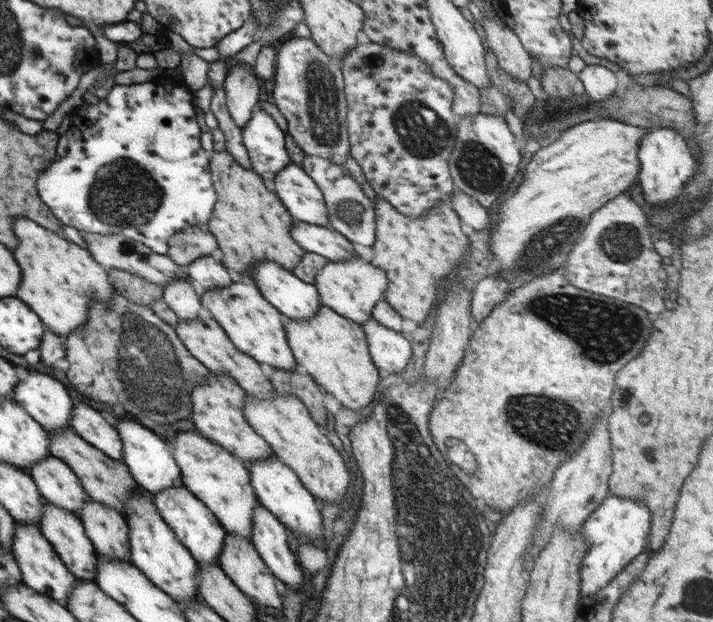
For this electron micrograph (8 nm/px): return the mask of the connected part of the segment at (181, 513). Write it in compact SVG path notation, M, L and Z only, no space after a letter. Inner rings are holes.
M172 486L168 490L162 490L154 499L160 516L171 526L176 538L190 551L198 564L219 566L219 554L226 530L214 513L185 486Z

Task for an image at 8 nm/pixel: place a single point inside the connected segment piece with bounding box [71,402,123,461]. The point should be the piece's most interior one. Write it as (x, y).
(94, 427)

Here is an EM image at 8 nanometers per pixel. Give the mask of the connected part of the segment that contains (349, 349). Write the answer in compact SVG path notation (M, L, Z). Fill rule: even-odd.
M321 304L309 319L299 321L288 317L284 328L295 362L324 392L332 393L342 406L352 410L366 408L374 400L383 373L373 363L362 325Z

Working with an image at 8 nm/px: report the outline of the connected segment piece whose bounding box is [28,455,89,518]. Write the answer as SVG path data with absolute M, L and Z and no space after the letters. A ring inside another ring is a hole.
M55 456L44 457L28 472L39 488L44 500L73 512L79 518L79 510L89 496L74 471Z

